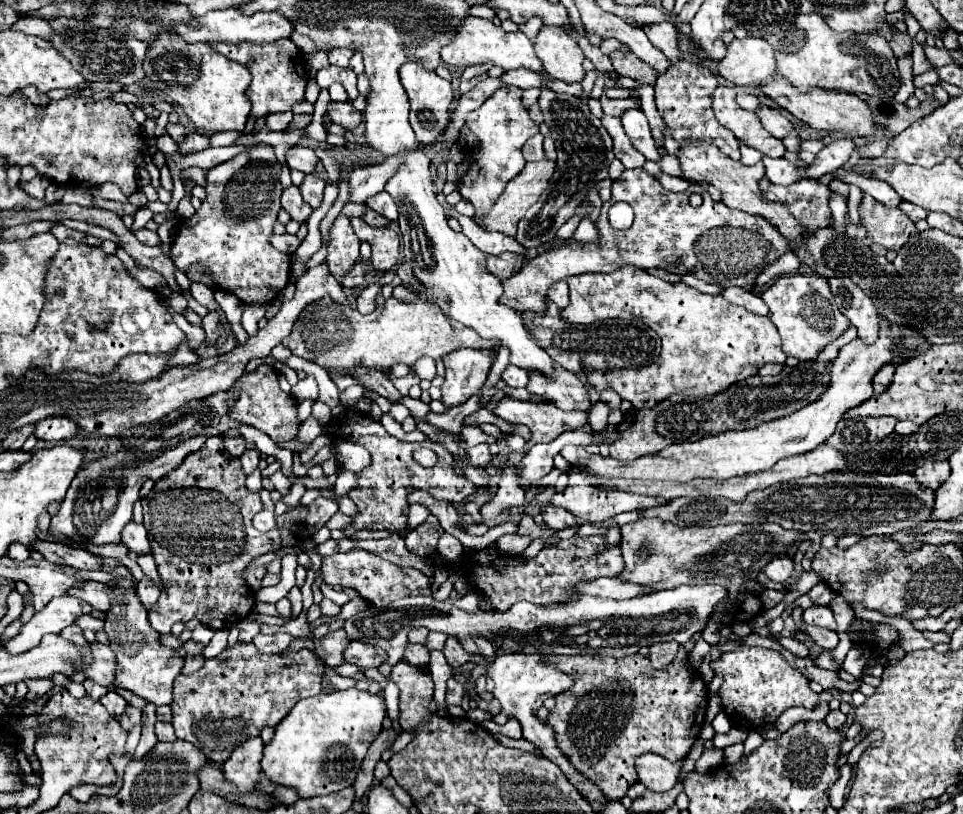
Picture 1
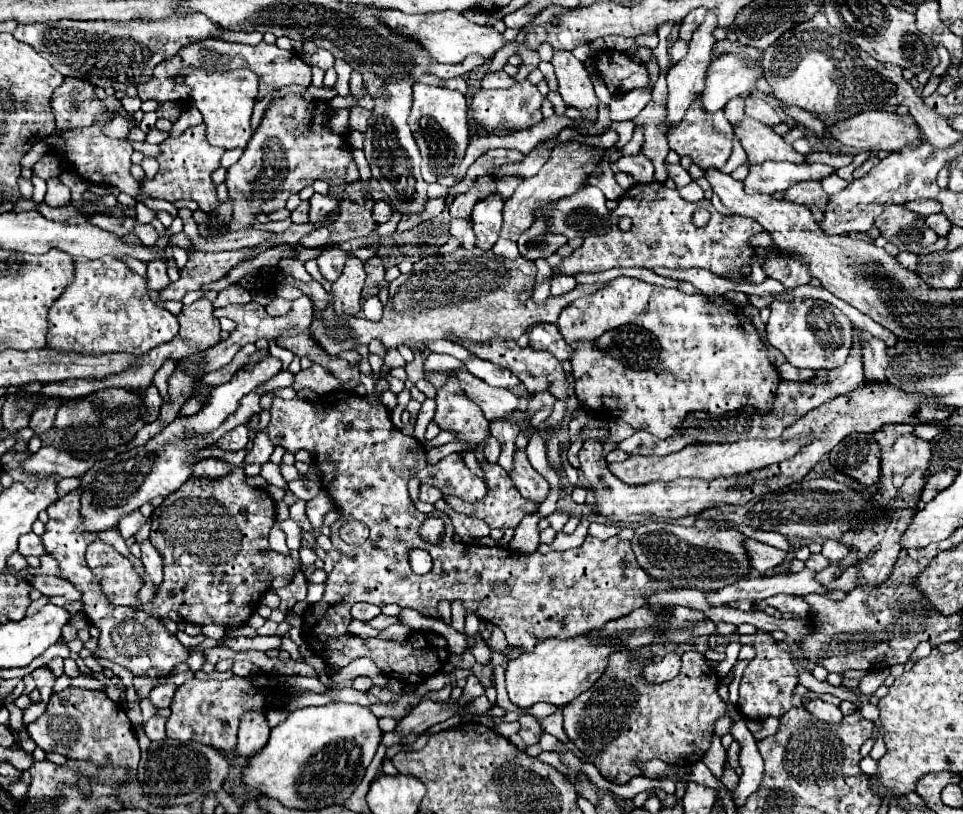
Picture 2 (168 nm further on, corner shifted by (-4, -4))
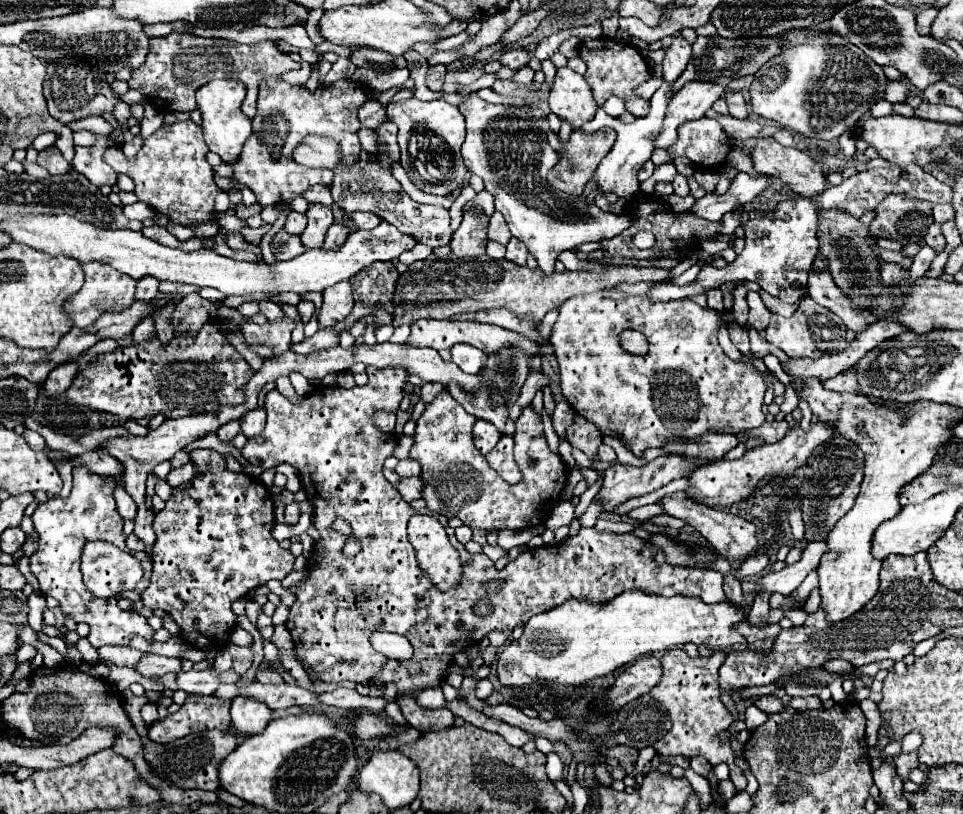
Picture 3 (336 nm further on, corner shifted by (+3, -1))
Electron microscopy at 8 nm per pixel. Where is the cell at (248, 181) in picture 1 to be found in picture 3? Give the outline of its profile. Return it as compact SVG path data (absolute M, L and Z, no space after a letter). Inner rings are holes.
M277 76L265 78L259 86L257 114L253 118L253 134L243 146L241 156L231 164L233 180L249 188L261 206L291 202L295 196L303 194L313 184L331 186L333 170L329 168L307 168L293 160L293 150L307 136L323 136L339 142L339 152L343 158L343 166L351 168L359 158L361 146L357 138L357 130L361 128L357 110L369 100L367 86L353 80L339 80L331 88L319 86L313 94L305 90L305 86L291 86L281 82Z

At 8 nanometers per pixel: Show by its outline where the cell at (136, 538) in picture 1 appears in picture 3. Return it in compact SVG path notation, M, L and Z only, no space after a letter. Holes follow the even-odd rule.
M119 486L119 490L115 490L115 502L117 502L117 510L121 514L123 520L133 520L137 514L137 504L133 502L133 498L123 490L123 486Z

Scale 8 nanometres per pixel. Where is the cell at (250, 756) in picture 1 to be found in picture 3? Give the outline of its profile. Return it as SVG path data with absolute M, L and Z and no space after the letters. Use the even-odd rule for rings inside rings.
M239 696L231 704L231 730L243 736L259 734L271 722L271 714L263 702Z

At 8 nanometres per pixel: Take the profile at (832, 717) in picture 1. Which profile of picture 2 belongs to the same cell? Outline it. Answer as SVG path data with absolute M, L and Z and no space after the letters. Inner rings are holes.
M810 699L810 701L806 701L804 709L810 711L814 717L818 717L822 721L828 721L828 723L840 723L842 721L842 711L836 705L826 703L822 699Z

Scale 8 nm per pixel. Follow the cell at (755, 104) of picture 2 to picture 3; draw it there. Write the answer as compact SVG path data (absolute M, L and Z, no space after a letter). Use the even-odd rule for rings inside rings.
M725 92L725 100L729 104L729 114L733 118L747 118L749 116L749 104L743 98L741 92Z

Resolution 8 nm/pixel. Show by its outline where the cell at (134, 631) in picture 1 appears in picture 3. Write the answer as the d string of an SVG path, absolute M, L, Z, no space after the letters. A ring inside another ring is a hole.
M75 468L73 470L73 488L71 488L71 494L67 498L55 496L53 500L47 500L45 504L39 504L37 510L35 510L35 528L37 528L37 534L39 534L39 548L29 558L31 572L37 576L43 594L45 596L53 596L59 602L59 606L63 608L65 616L73 618L75 622L85 622L85 624L91 626L91 632L89 632L87 638L89 638L89 642L91 642L93 648L101 648L105 644L127 646L129 648L129 640L133 636L139 636L139 638L145 638L145 640L153 642L153 632L155 630L147 624L147 620L139 612L119 610L117 604L120 594L109 599L95 598L93 594L87 592L87 588L83 588L83 582L81 582L79 554L81 554L85 542L89 542L89 540L107 540L107 542L113 542L119 548L125 548L123 520L117 514L117 506L113 502L113 490L111 490L111 486L99 486L99 476L97 474L91 474L89 470L83 470L83 468Z

